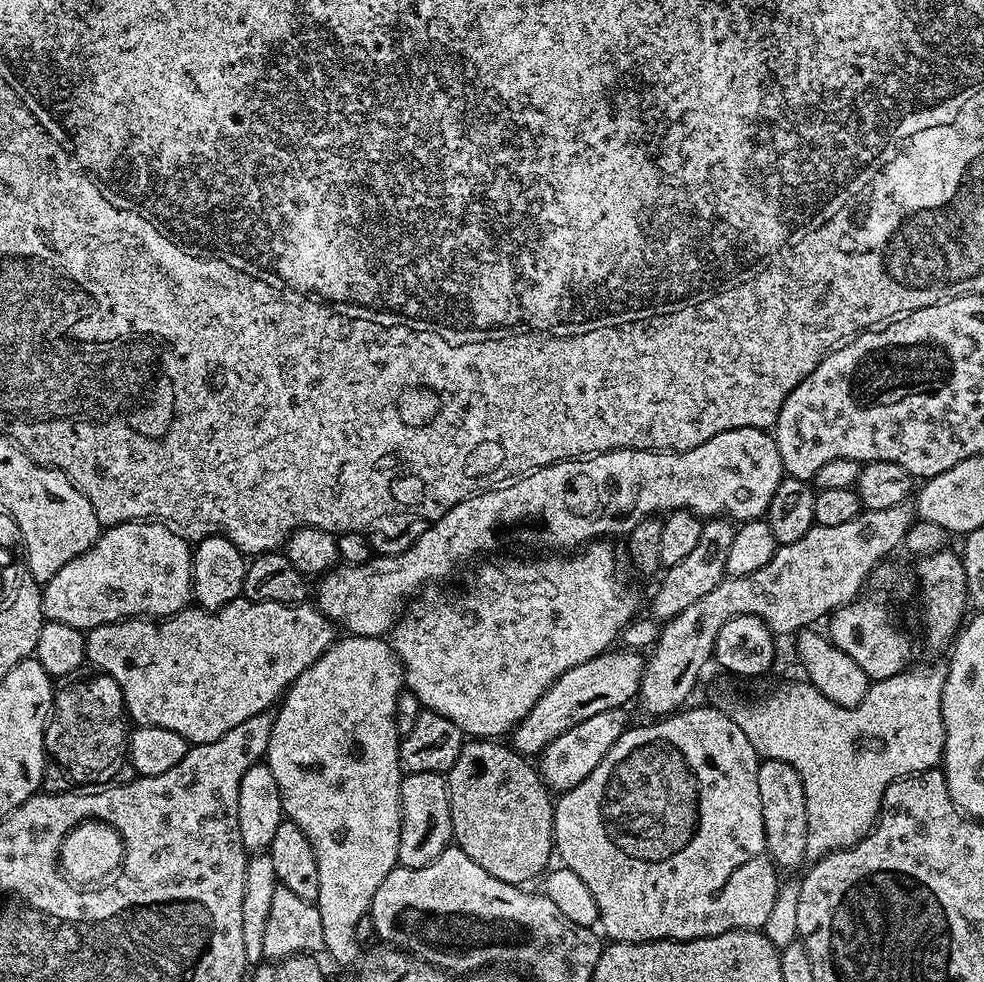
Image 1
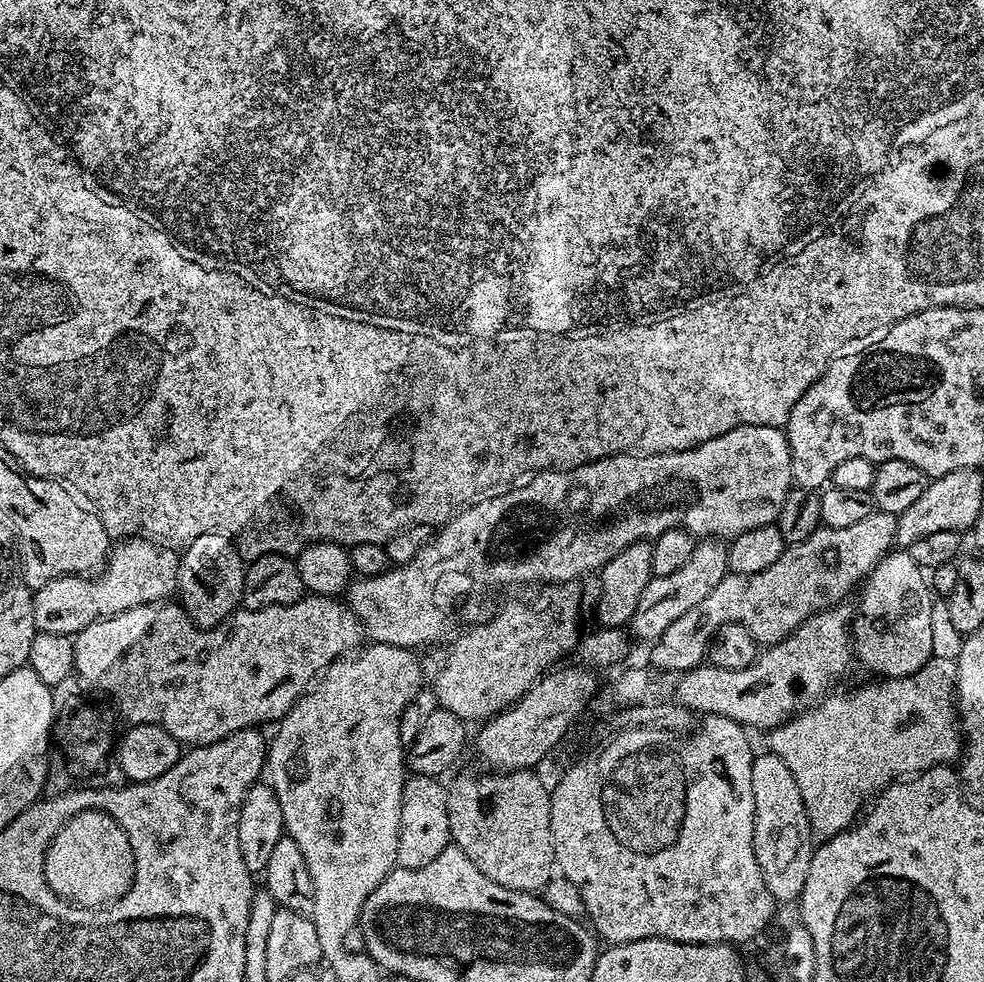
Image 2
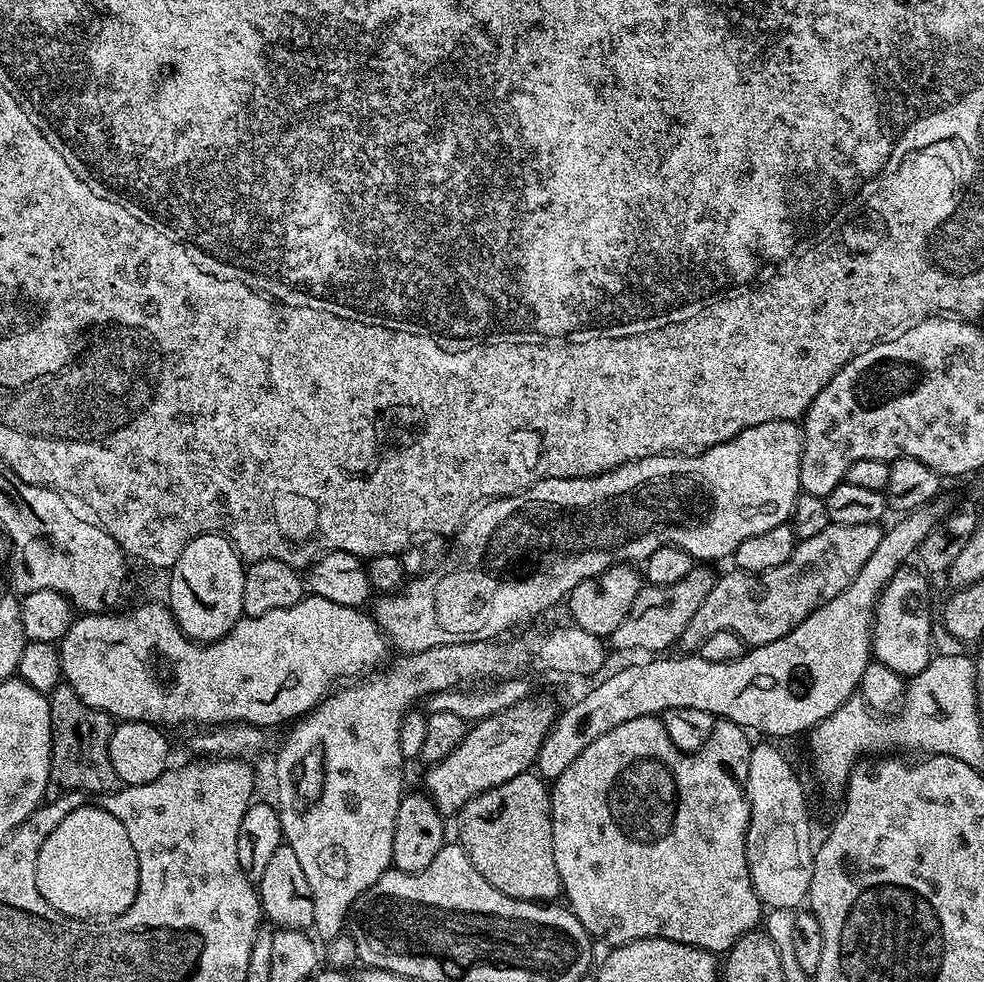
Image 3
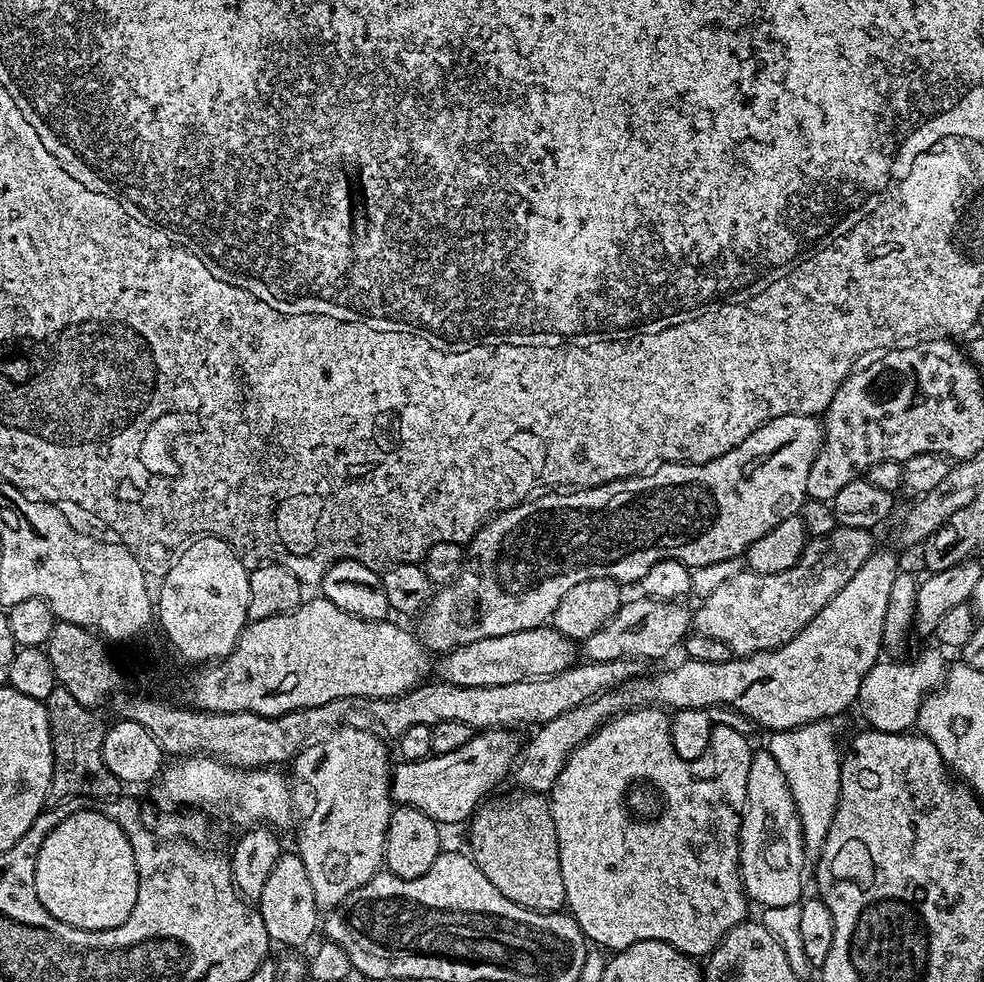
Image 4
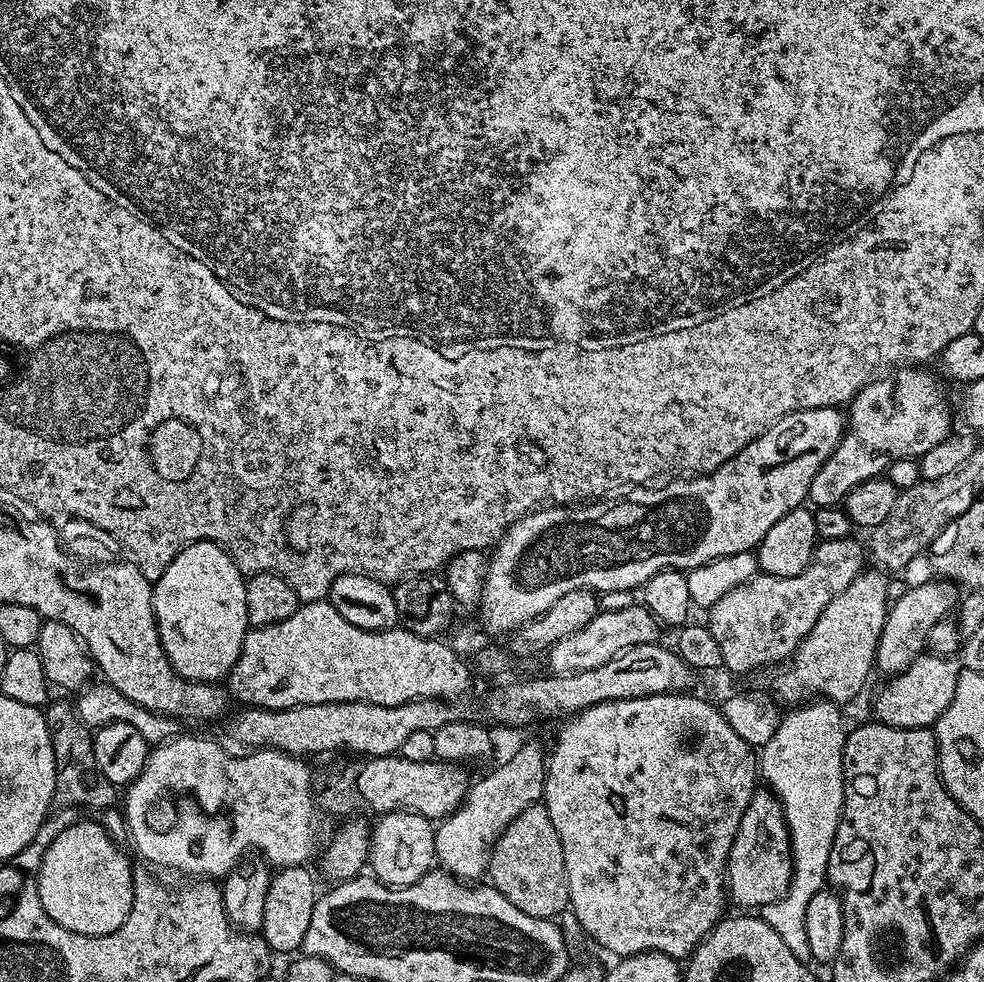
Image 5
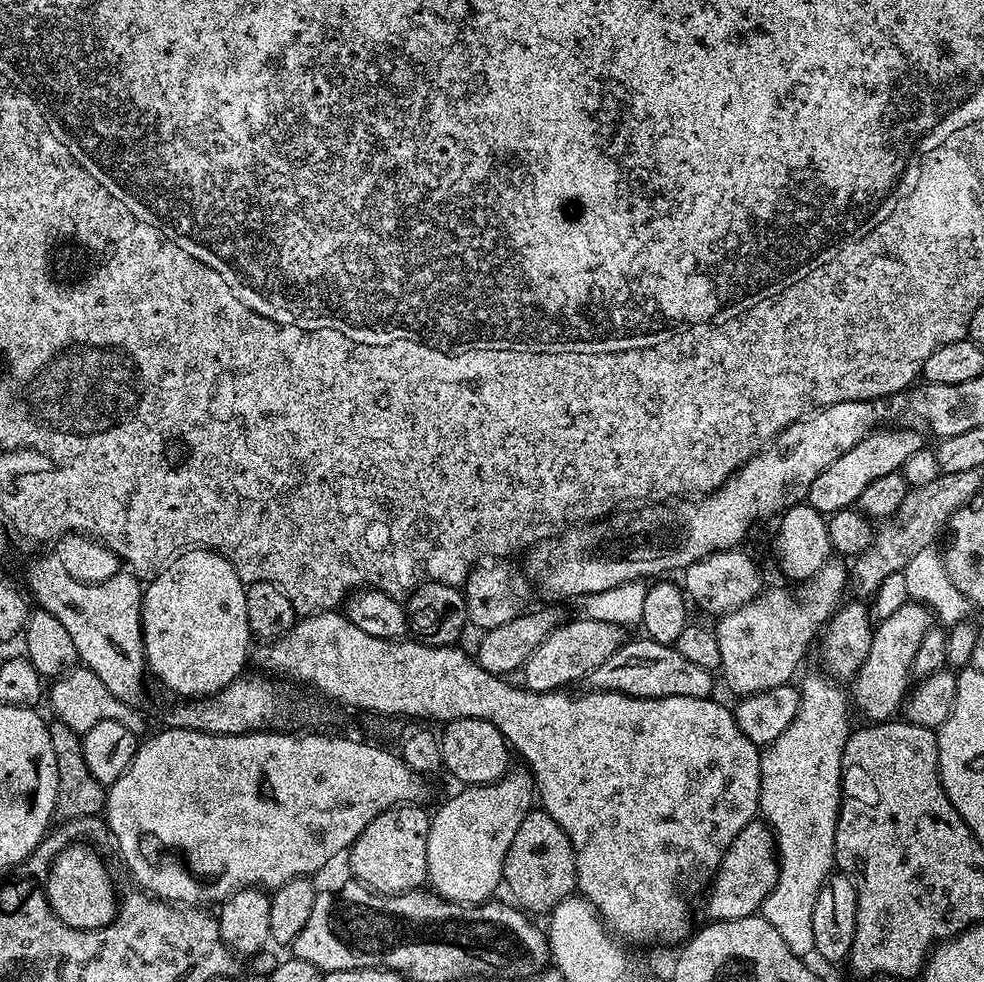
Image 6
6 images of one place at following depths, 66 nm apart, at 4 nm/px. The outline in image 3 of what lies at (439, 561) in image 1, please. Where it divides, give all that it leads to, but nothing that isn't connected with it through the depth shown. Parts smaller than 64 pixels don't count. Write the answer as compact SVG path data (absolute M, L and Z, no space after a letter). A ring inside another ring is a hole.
M771 420L770 422L762 422L758 426L750 426L746 430L738 432L734 438L713 448L707 448L705 452L699 452L697 456L681 456L679 454L651 456L641 460L631 460L597 476L550 478L530 485L523 492L517 492L515 496L497 496L481 503L465 519L455 535L451 537L452 549L449 550L448 557L433 572L428 570L409 579L403 585L402 590L395 594L381 595L380 601L376 605L374 605L375 603L371 605L370 615L376 625L382 629L385 637L395 647L396 644L400 647L401 653L411 654L447 644L469 644L479 640L496 640L502 637L500 635L507 628L512 628L515 624L524 624L527 620L542 615L547 608L554 607L559 600L561 603L568 593L574 590L574 586L578 586L578 582L582 582L586 578L594 578L616 564L635 565L637 562L648 560L650 554L654 554L654 550L667 544L686 550L686 554L690 554L693 561L696 562L712 562L708 560L724 560L727 556L728 559L735 557L737 546L741 542L746 542L746 538L754 538L754 534L762 534L765 530L774 530L774 526L782 526L791 521L794 502L801 494L800 463L802 462L803 449L804 438L799 423L790 420Z

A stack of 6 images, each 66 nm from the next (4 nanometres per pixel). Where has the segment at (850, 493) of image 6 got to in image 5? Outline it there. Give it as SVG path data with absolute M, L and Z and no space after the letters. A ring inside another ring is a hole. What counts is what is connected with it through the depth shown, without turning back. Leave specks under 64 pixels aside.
M924 366L901 367L897 371L900 373L896 376L896 384L892 380L876 378L865 384L860 393L853 397L846 408L844 436L838 442L834 454L826 458L822 470L818 470L818 474L814 474L810 482L808 500L816 508L835 508L843 505L846 494L850 494L854 486L887 473L888 467L896 460L919 458L926 454L926 450L934 450L934 446L946 442L948 437L953 435L952 412L948 409L948 396L940 385L941 377L935 371L927 372L926 369Z

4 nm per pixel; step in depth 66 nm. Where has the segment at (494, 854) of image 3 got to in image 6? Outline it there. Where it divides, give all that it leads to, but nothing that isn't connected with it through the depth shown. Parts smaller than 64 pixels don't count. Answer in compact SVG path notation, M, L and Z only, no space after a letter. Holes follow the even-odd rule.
M533 810L522 818L522 826L518 826L518 834L514 834L514 842L510 842L510 850L506 854L503 883L512 891L511 899L529 913L551 913L558 902L577 891L572 843L550 814Z

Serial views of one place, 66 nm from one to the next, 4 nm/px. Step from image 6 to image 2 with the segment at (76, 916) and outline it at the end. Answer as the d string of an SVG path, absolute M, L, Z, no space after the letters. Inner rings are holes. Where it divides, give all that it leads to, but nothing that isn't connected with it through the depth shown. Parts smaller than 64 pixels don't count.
M82 811L68 820L44 859L44 873L56 895L86 908L115 903L128 892L134 872L133 848L125 831L102 811Z

